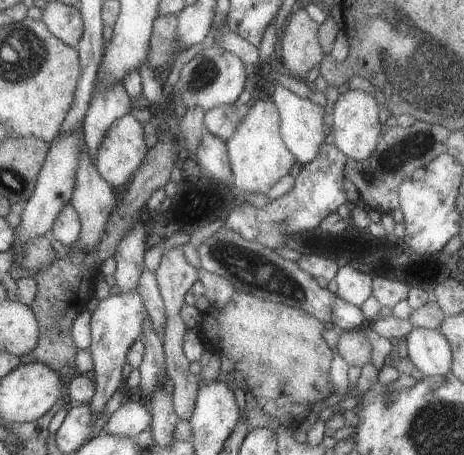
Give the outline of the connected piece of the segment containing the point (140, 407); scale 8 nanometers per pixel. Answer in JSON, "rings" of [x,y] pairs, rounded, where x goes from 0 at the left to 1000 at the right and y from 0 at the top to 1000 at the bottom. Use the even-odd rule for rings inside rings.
{"rings":[[[302,879],[276,881],[233,916],[220,941],[220,954],[291,963],[323,930],[325,914],[317,895]]]}

